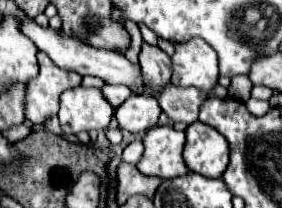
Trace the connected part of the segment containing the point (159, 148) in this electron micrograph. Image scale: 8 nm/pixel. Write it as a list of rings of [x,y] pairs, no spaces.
[[[154,126],[142,138],[144,154],[138,162],[138,170],[146,176],[158,178],[176,178],[188,172],[182,160],[184,132],[174,130],[172,126]]]

